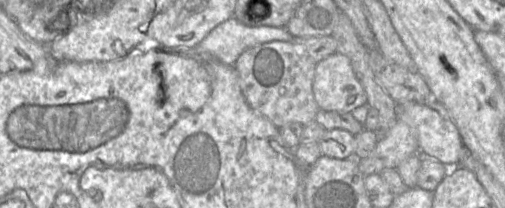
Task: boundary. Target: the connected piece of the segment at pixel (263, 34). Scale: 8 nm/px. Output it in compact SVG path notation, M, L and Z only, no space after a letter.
M232 16L208 33L196 47L224 64L234 65L246 49L270 41L291 41L293 38L286 27L250 27Z

